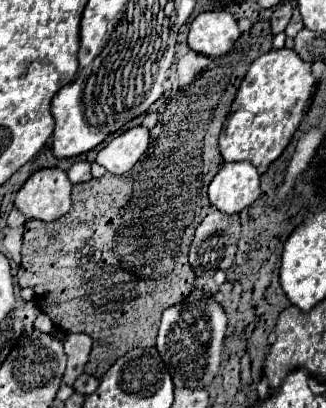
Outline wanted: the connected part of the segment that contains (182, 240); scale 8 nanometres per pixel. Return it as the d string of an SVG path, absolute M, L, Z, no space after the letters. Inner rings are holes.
M258 21L254 23L254 27L248 31L248 33L242 33L240 39L236 41L236 47L232 47L232 51L228 51L228 55L222 55L222 57L216 57L210 61L208 69L202 71L190 85L178 89L174 95L168 97L168 93L164 93L164 97L158 101L158 123L156 127L150 131L150 147L148 151L140 157L140 161L136 163L136 167L132 167L132 171L124 173L124 175L112 175L112 173L106 173L104 177L100 179L90 179L86 183L78 183L72 187L72 207L68 211L68 215L60 217L56 223L40 223L38 219L32 219L32 221L26 221L24 225L24 245L22 245L22 263L18 267L18 283L20 287L32 287L34 289L34 301L36 305L40 307L42 313L46 313L52 323L58 325L58 329L62 329L64 333L86 333L92 337L92 355L90 355L90 363L86 367L86 373L88 375L94 375L94 377L102 377L114 363L116 359L120 359L122 355L126 355L130 349L136 349L136 347L154 347L156 345L156 333L158 333L158 327L160 327L160 315L164 309L176 305L176 303L182 303L194 289L194 271L188 263L188 247L192 243L192 237L194 237L194 231L198 227L198 223L208 215L210 211L210 201L208 201L208 185L212 181L212 177L220 171L224 159L220 155L220 149L218 149L218 135L220 135L220 129L230 113L230 105L236 97L236 91L244 79L244 75L248 73L248 67L252 65L254 59L258 59L260 55L268 53L272 49L272 33L270 33L270 23L268 21Z

